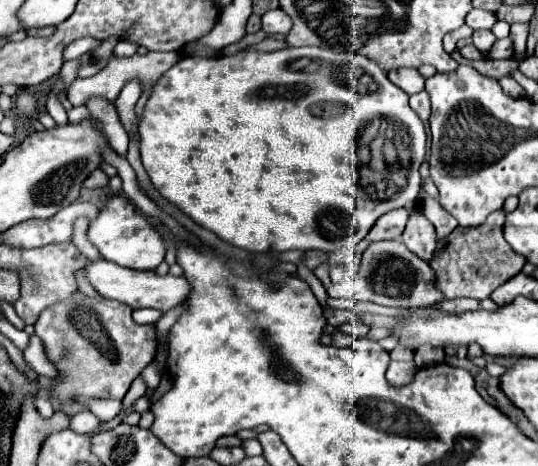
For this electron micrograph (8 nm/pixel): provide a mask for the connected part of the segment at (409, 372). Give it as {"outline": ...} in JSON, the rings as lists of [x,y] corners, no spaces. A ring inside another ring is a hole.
{"outline":[[[391,361],[389,363],[389,369],[387,369],[387,379],[393,383],[393,385],[403,385],[403,383],[409,383],[415,375],[417,367],[415,363],[403,363],[403,361]]]}

